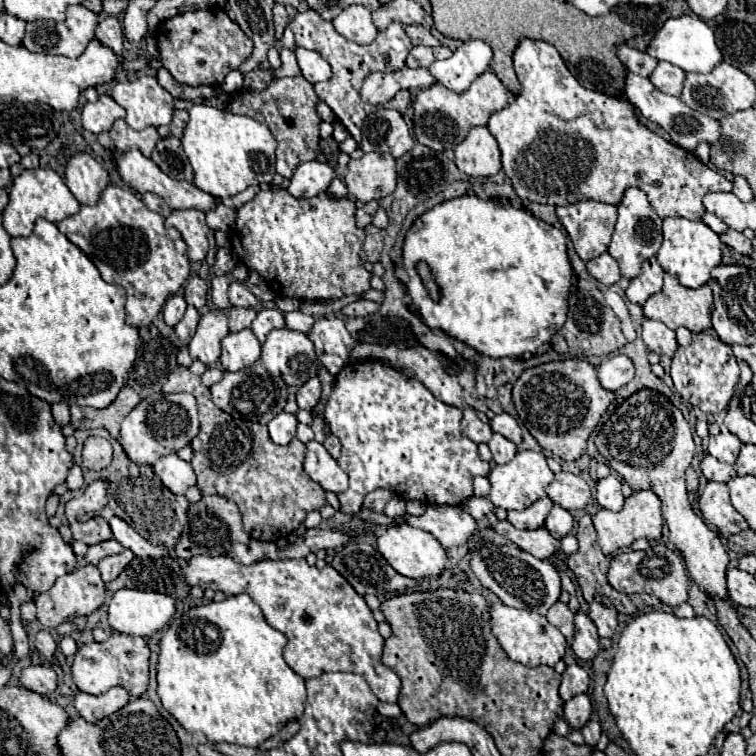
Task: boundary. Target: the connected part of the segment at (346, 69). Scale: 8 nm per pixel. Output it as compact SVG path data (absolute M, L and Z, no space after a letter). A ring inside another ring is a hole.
M306 9L302 13L298 13L292 21L290 27L296 35L296 47L304 47L304 49L312 49L318 51L332 67L332 77L326 83L318 83L314 85L318 97L332 109L334 117L346 127L346 131L360 141L360 127L362 121L376 109L370 103L364 103L360 99L360 87L362 81L374 73L374 71L396 71L402 69L406 65L406 57L408 51L412 49L412 43L408 39L408 35L404 33L404 27L398 25L398 21L394 21L388 29L380 31L378 37L368 43L368 45L358 45L354 41L348 41L346 37L342 37L330 21L322 19L318 13L314 13L314 9Z

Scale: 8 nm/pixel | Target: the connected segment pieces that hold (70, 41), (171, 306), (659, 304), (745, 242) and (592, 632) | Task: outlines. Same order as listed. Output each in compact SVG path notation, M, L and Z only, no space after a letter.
M70 5L66 9L66 19L62 23L54 21L30 21L26 23L26 35L22 45L28 51L80 57L94 39L94 27L98 25L98 15L84 5Z
M172 295L172 297L166 301L164 309L162 309L162 315L164 315L166 325L174 327L174 325L184 317L184 311L186 311L186 301L184 301L184 297L182 297L182 295Z
M670 273L664 275L664 285L662 291L654 293L646 303L644 303L644 315L648 319L658 319L662 321L668 329L676 331L678 327L686 327L692 333L700 333L710 329L710 313L712 313L712 289L708 285L702 285L698 289L688 289L678 283L678 279Z
M728 229L724 235L720 235L720 241L728 247L732 247L734 251L742 253L742 255L750 255L752 253L752 243L750 239L746 239L740 231L734 231L734 229Z
M586 613L576 615L576 635L574 635L572 649L582 661L592 661L596 657L596 653L600 651L598 639L600 639L598 631L594 629L590 617L586 617Z

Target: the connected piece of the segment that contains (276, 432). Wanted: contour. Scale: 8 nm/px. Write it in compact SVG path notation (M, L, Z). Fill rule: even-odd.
M278 413L270 423L268 423L268 429L270 429L270 437L274 443L278 445L288 445L294 437L296 437L296 417L290 415L290 413Z

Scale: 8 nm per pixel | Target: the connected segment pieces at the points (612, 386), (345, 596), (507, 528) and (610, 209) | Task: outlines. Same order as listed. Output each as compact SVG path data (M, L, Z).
M612 355L598 365L598 379L610 391L618 391L630 383L634 379L634 373L636 367L628 355Z
M198 555L182 565L182 579L190 587L210 587L226 595L248 593L262 609L268 625L288 637L284 659L300 677L312 679L325 672L352 672L370 683L370 689L380 701L396 703L400 679L382 663L384 639L378 633L378 623L364 597L334 567L310 567L306 559L264 559L252 565L240 565L230 557Z
M498 521L492 525L492 529L504 535L506 539L510 539L512 543L516 543L522 551L532 553L538 559L548 559L552 555L568 557L568 553L562 551L560 541L544 527L542 529L516 529L508 521Z
M576 201L566 207L556 207L574 249L582 261L590 261L606 253L616 223L616 207L600 201Z

